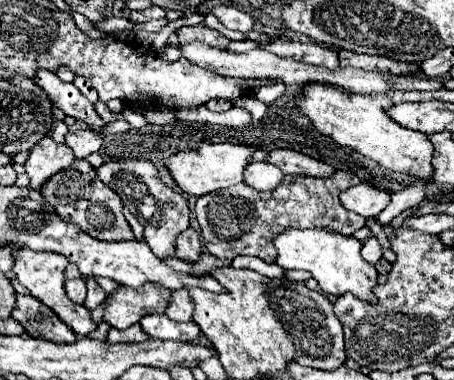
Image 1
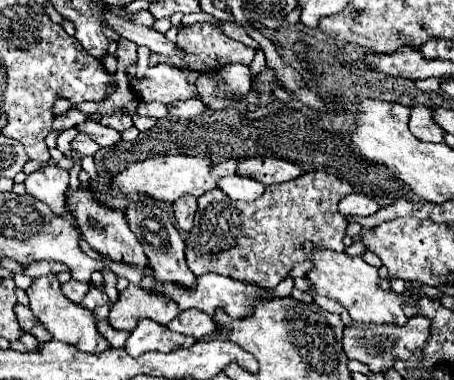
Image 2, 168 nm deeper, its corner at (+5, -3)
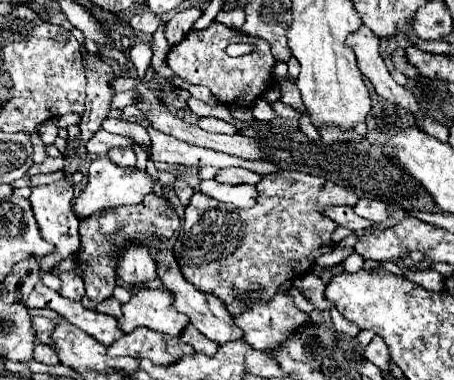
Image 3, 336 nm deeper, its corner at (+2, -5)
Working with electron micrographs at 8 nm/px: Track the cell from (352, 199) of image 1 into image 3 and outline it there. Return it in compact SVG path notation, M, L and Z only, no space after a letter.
M360 199L360 201L356 203L354 211L356 211L360 217L364 217L364 219L368 219L368 221L372 221L372 223L378 223L378 225L388 219L386 205L384 205L382 201L376 201L376 199Z

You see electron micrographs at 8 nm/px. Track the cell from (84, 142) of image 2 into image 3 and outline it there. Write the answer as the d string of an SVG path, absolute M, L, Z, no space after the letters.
M100 131L100 133L94 133L92 141L88 141L86 145L86 151L92 153L92 155L106 155L112 147L134 147L136 143L130 139L130 137L122 137L122 135L114 135L114 133L108 133L108 131Z

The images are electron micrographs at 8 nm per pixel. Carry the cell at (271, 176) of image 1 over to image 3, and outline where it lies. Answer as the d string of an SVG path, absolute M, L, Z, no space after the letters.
M200 181L198 189L216 201L222 201L240 209L250 209L258 197L258 191L254 185L216 185L216 181Z

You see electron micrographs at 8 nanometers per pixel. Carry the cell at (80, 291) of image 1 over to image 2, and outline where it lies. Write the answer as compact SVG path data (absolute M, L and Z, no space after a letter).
M71 279L71 281L65 283L61 289L63 289L63 293L65 293L67 299L71 299L73 303L81 303L83 297L85 297L85 293L89 291L89 285L87 285L87 283L77 283L77 281Z

